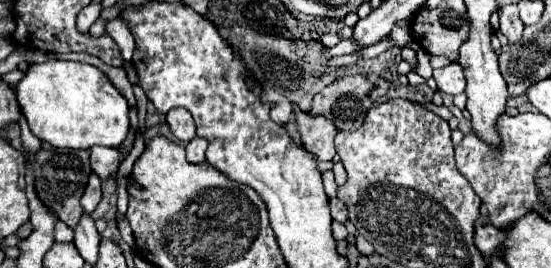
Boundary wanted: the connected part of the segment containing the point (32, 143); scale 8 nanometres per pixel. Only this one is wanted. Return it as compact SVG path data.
M21 118L21 140L23 140L23 148L25 148L25 152L27 154L31 154L31 158L33 158L33 154L37 152L37 150L41 150L41 140L37 140L31 132L29 132L29 126L27 126L27 122L25 122L25 118Z

